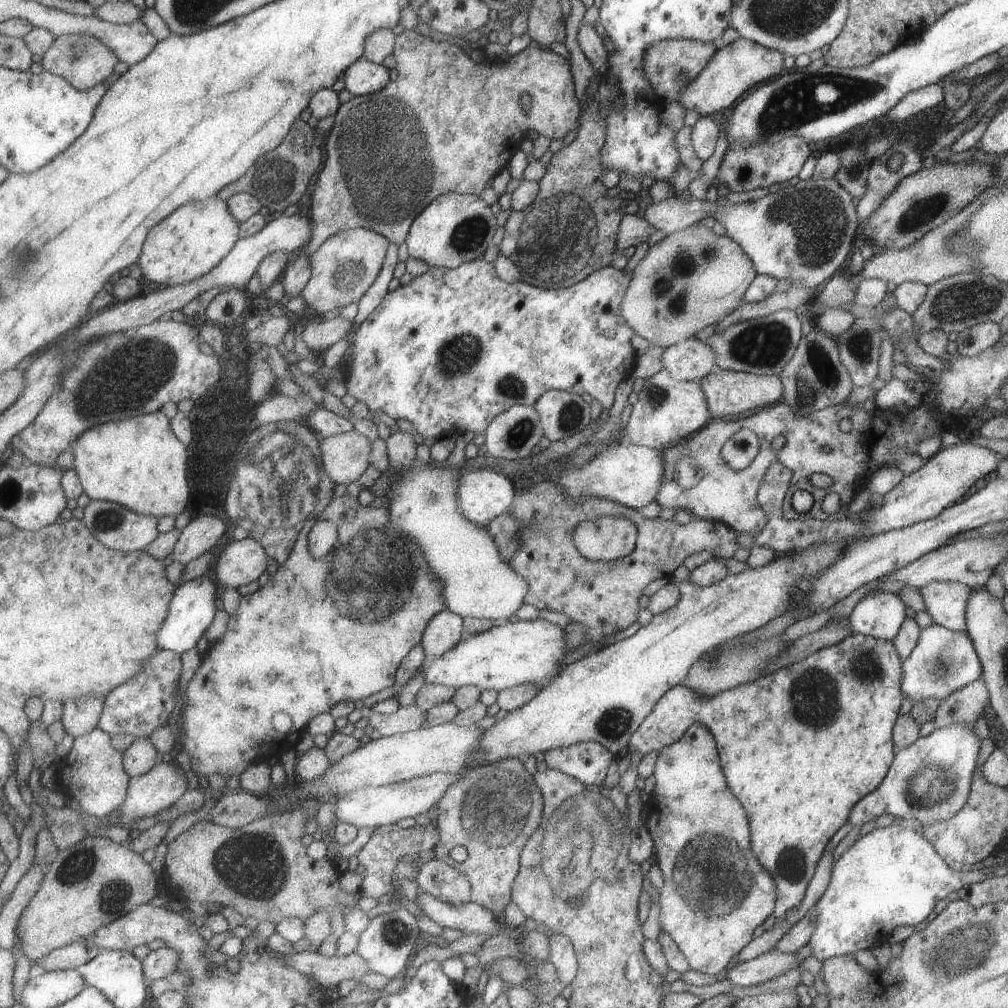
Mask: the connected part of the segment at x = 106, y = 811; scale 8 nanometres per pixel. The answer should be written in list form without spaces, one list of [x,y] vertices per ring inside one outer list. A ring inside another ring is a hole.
[[[100,727],[75,739],[72,752],[62,766],[66,766],[66,790],[72,794],[69,799],[78,800],[91,816],[104,818],[122,808],[129,797],[132,776],[125,767],[125,753],[114,746],[113,736]]]

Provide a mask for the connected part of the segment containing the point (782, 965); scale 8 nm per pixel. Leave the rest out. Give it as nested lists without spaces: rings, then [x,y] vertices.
[[[776,949],[730,968],[728,972],[724,972],[726,977],[723,980],[729,980],[732,986],[762,984],[774,976],[795,970],[802,961],[796,953],[785,953]]]

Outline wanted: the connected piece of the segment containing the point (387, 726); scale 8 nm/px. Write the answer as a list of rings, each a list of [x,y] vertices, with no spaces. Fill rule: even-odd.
[[[416,704],[401,707],[395,713],[373,713],[370,716],[370,724],[374,729],[378,729],[384,737],[391,737],[422,728],[426,715],[427,712]]]

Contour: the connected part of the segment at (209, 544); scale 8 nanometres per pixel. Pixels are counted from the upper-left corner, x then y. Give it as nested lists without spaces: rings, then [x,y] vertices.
[[[196,514],[182,529],[182,533],[171,552],[173,561],[189,565],[205,552],[214,548],[228,532],[228,524],[216,516]]]

